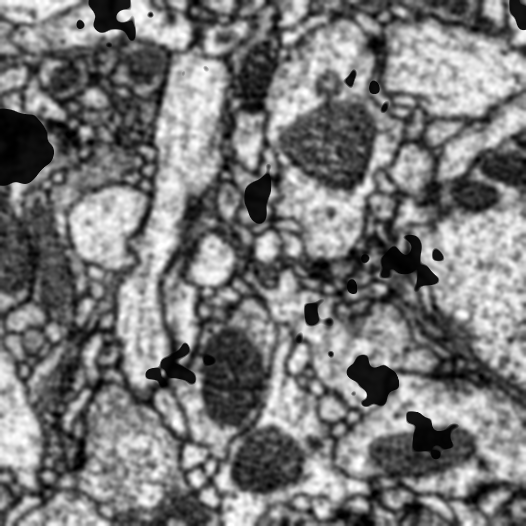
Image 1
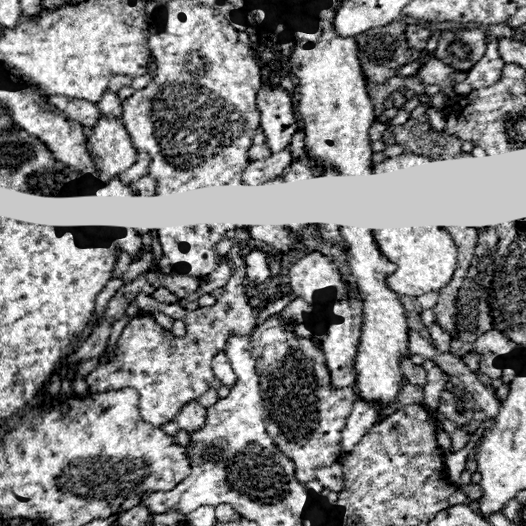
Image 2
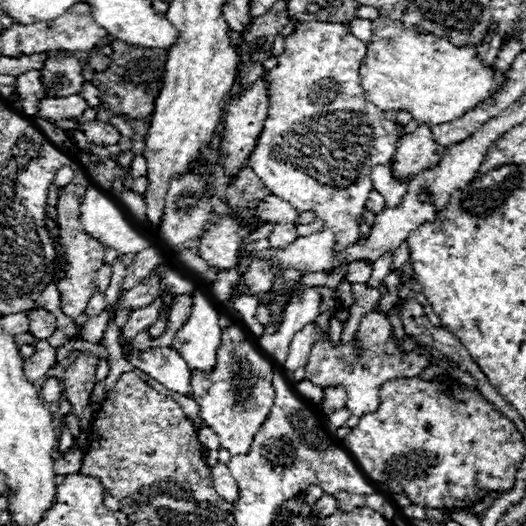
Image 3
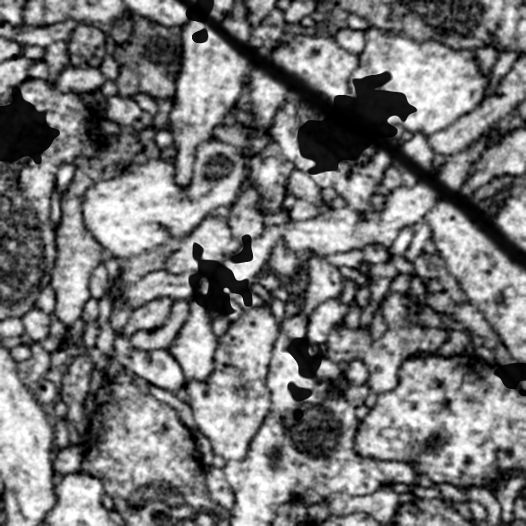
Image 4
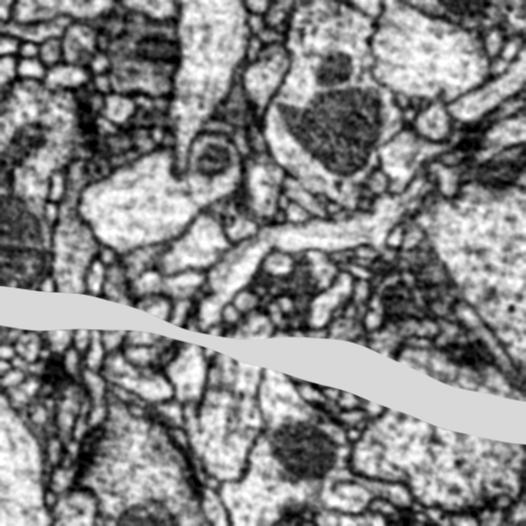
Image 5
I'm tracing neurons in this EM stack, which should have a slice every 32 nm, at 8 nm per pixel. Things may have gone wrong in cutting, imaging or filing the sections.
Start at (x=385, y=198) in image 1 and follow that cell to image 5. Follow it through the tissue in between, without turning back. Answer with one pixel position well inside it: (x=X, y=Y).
(x=378, y=184)

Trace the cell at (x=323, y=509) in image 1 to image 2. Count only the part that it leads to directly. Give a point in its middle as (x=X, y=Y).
(x=203, y=518)

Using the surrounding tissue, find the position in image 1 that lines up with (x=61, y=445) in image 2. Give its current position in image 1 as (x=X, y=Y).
(x=464, y=415)

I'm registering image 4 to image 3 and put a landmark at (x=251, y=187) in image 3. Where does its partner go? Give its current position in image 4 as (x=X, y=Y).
(x=276, y=159)

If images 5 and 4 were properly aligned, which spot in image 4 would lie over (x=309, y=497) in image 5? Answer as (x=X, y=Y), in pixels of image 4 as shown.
(x=317, y=480)

